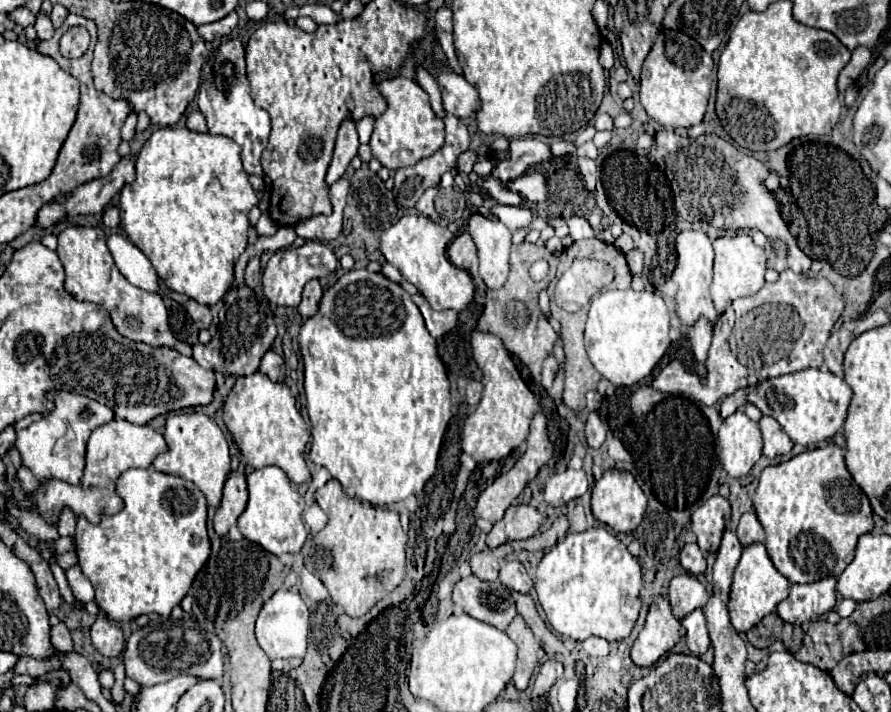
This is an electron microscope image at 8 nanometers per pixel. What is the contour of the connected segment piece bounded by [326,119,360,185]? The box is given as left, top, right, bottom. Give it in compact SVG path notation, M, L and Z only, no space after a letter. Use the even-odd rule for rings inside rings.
M352 119L344 121L340 131L338 131L338 139L336 139L336 147L334 147L334 159L328 167L328 175L326 175L326 183L334 185L346 171L346 167L350 165L352 157L358 153L358 135L356 135L356 123Z

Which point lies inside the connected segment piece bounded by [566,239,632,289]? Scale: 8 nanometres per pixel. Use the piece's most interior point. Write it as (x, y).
(597, 249)

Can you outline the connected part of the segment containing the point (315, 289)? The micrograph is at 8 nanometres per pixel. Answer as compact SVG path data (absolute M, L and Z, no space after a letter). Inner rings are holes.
M318 279L308 281L306 287L304 287L304 293L302 293L302 303L298 305L298 313L300 313L304 319L314 317L316 311L318 311L320 299L322 299L322 287L320 287Z

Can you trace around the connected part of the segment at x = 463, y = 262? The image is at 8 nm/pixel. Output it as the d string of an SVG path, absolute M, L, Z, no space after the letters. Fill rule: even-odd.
M462 231L460 235L454 237L450 249L448 249L448 257L450 261L460 267L460 269L466 269L474 283L478 287L484 287L484 281L480 281L480 275L478 275L478 255L476 255L476 245L472 241L472 235L468 231Z

